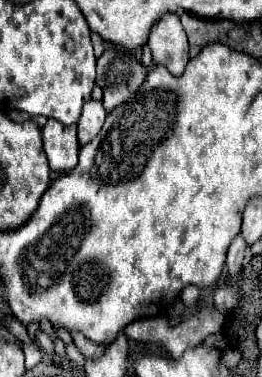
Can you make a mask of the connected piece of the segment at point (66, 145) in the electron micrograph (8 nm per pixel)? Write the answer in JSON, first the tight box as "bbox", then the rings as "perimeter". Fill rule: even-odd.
{"bbox":[41,119,77,173],"perimeter":[[[49,119],[41,129],[43,149],[49,159],[49,167],[57,173],[69,173],[77,167],[77,125],[63,125],[55,119]]]}

